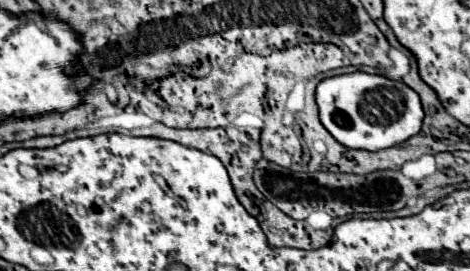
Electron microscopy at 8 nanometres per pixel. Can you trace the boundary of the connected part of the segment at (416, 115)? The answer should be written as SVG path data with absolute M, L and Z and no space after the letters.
M363 71L323 79L317 85L317 107L323 127L347 149L381 151L401 145L421 131L423 109L419 95L401 81Z

